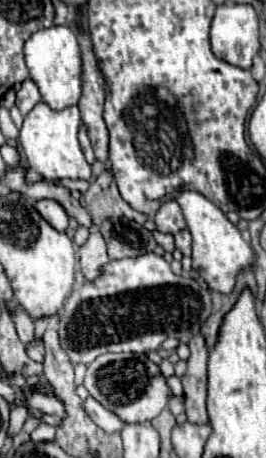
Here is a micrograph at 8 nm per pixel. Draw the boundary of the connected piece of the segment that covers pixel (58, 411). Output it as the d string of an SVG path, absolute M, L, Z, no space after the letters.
M38 393L36 397L30 397L30 407L40 411L40 413L48 413L48 415L58 415L58 417L64 417L64 407L58 399L50 397L50 395L44 395L44 393Z

